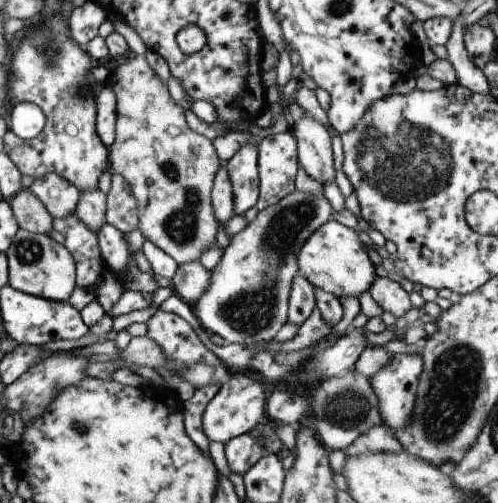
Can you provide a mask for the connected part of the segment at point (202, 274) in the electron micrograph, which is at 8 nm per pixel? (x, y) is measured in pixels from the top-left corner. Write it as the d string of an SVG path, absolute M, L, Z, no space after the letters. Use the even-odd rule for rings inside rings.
M192 261L179 265L171 280L171 286L174 293L192 307L209 289L209 279L211 270L205 269L200 261Z

